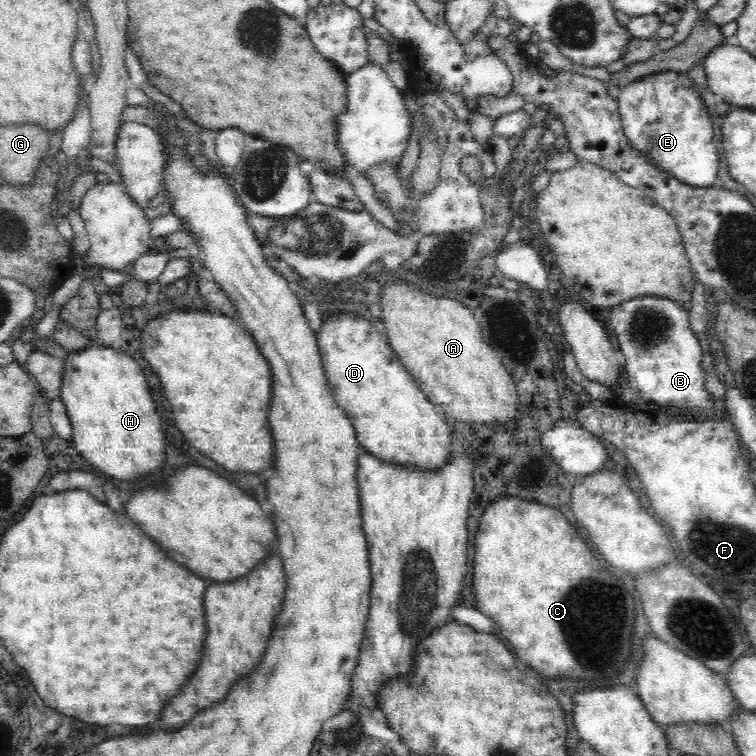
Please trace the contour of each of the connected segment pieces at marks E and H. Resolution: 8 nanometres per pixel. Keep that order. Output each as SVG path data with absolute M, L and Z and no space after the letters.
M668 71L644 76L642 79L632 82L632 84L622 88L616 101L625 141L634 152L637 152L645 161L651 162L661 173L667 174L668 176L671 176L671 178L675 178L677 182L680 182L685 186L692 186L694 188L713 187L712 184L716 182L716 176L718 176L718 160L720 160L718 157L718 148L716 147L716 143L713 141L714 130L712 122L710 122L710 116L708 116L708 110L704 108L704 104L702 104L700 96L696 94L696 91L692 90L692 80L690 80L686 72L680 73Z
M102 345L78 349L67 353L63 360L60 398L64 403L72 425L71 441L74 448L87 462L94 464L108 476L128 480L142 476L144 472L156 472L164 452L160 422L156 414L152 394L141 366L117 346Z

